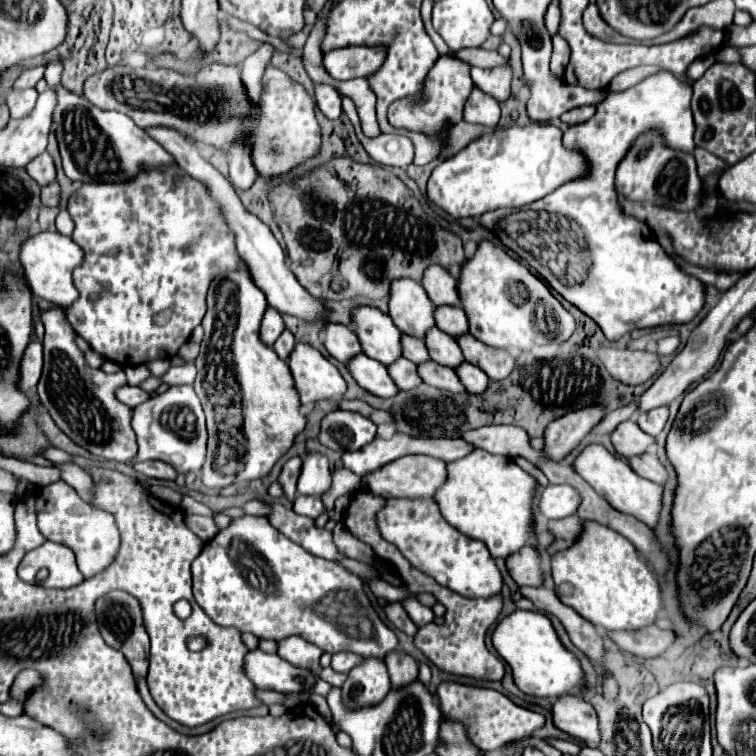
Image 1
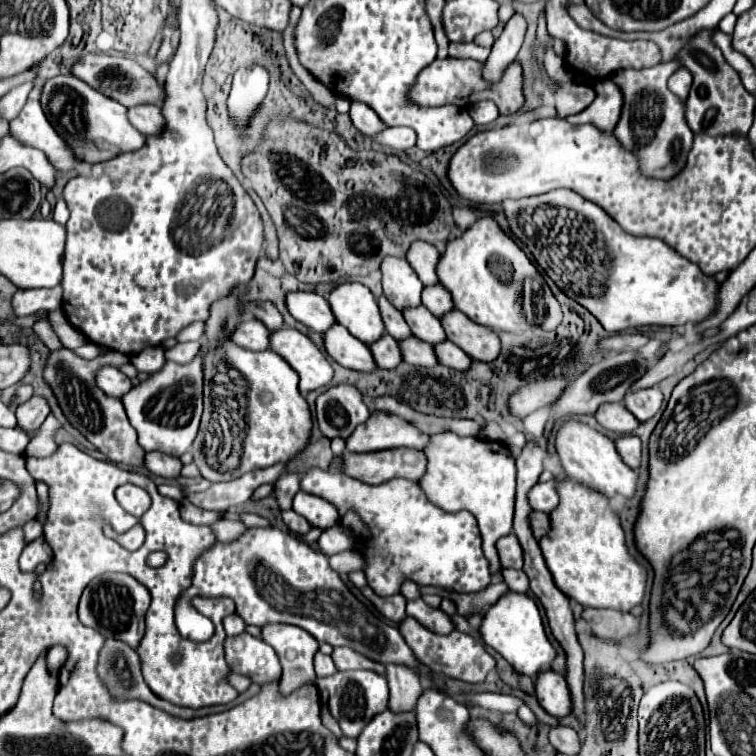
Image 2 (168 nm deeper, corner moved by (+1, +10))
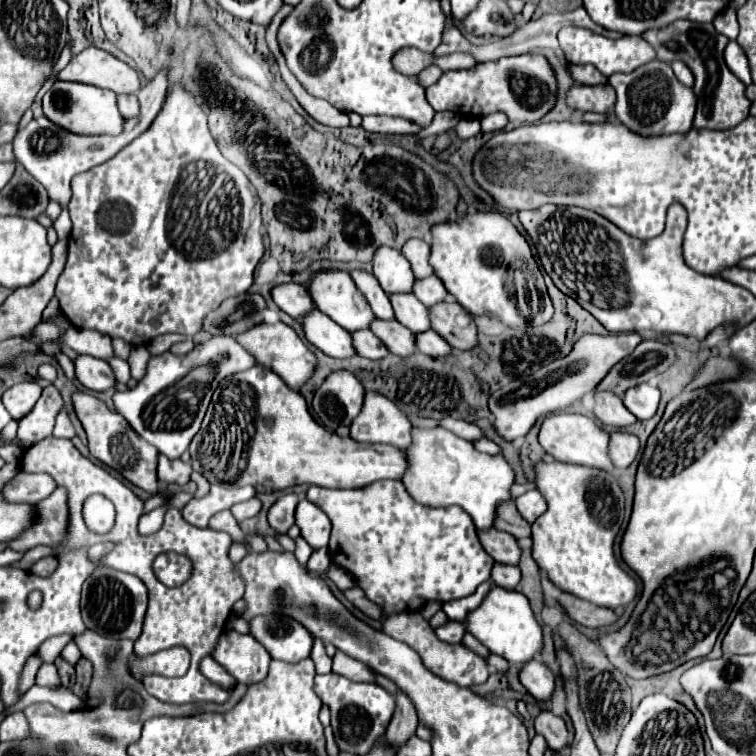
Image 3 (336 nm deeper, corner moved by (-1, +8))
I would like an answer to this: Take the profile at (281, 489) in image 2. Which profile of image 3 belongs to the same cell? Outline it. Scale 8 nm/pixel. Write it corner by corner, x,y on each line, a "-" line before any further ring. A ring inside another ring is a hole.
285,494
269,508
269,524
275,534
287,534
287,530
295,524
297,502
299,498
295,494

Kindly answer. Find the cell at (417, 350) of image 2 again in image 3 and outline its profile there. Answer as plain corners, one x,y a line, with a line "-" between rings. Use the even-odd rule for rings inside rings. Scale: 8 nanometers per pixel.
373,320
371,328
369,328
379,340
383,340
383,344
387,346
387,350
391,354
397,356
409,356
415,352
415,334
405,328
403,324
399,324
397,320

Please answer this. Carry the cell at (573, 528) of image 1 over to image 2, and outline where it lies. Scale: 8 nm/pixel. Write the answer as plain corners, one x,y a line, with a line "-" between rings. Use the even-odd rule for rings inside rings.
533,512
531,514
531,528
533,528
533,534
535,538
543,538
545,534
551,532
551,520
549,520
549,514
545,512

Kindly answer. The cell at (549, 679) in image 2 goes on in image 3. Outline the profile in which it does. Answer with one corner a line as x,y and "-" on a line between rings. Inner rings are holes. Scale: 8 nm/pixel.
529,660
527,664
523,664
519,668
519,680
535,700
547,700
555,690
553,672
539,660

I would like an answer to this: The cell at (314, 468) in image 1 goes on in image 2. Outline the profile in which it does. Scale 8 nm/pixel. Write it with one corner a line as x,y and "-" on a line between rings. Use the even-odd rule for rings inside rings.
309,468
307,474
301,478
301,490
321,496
329,500
331,504
337,506
339,514
343,516
345,510
355,510
363,522
369,526
373,538
365,542
365,576
369,586
375,590
379,596
391,596
399,592
399,586
405,578
415,580
419,586
441,586
441,588
451,588
455,592
481,592
491,584
491,570
489,570
489,560
483,556
481,550
481,534
477,520
473,518
471,512
455,512
449,514
441,508
437,508
433,502
427,500
425,492
417,482
405,480
405,478
393,478
391,482
371,486
363,484
361,480
355,480
347,474
331,474
329,470
321,468

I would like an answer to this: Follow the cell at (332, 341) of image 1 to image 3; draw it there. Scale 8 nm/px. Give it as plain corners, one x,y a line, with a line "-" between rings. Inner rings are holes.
287,282
287,284
279,284
271,290
271,298
273,302
283,310
287,312
289,316
293,318
301,318
303,314
307,314
309,310
315,308
309,292
305,286
301,284
295,284
295,282

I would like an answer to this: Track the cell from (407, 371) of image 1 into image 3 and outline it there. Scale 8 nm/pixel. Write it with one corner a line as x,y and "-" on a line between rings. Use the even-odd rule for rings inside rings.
359,330
359,332
351,334
351,338
353,338
353,344
355,344
355,352
363,358
379,360
379,358
387,356
385,344
371,330

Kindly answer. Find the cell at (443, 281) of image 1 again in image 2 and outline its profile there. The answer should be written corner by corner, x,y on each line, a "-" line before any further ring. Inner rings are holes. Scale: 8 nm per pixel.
413,242
411,248
409,248
409,254
407,254
407,262
417,272
419,280
425,286
439,284
439,278
437,278
437,262
439,262
439,258
441,258
441,254
429,242

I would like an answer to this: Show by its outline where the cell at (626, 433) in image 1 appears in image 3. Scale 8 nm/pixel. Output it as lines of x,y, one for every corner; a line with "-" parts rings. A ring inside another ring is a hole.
593,392
595,398
595,416
613,428
623,428
633,424
637,418
623,406
621,398
613,392

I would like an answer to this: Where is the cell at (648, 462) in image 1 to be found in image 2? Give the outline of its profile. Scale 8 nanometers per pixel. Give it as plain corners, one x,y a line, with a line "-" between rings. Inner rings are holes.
623,436
615,442
617,446
617,452
621,454
623,462
629,464
633,470
639,470
641,468
641,438
637,436

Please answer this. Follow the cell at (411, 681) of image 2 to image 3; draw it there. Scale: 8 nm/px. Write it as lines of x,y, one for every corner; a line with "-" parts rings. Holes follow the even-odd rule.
399,690
397,692
397,708
395,708
395,714
387,726
387,740
391,740
391,744
399,744
403,746
413,734
415,734
415,728
417,728
417,712
415,712
415,706
413,702

